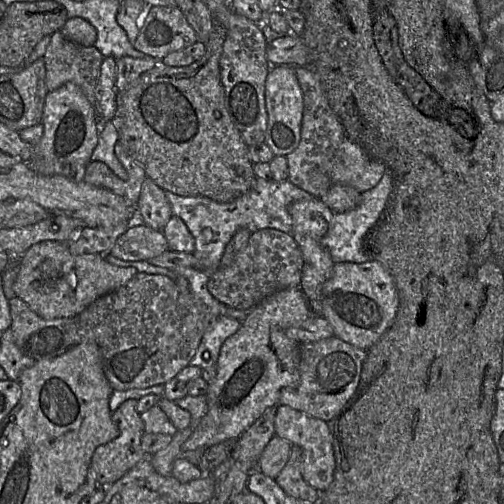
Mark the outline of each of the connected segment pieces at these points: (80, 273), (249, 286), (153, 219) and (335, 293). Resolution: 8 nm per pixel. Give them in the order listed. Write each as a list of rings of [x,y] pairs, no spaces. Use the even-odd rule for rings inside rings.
[[[43,241],[19,256],[13,291],[43,319],[67,318],[79,314],[88,305],[96,303],[97,298],[123,286],[136,273],[133,267],[110,264],[101,254],[73,255],[68,242]]]
[[[271,228],[261,229],[251,234],[232,264],[208,272],[208,290],[224,305],[249,311],[278,290],[300,287],[303,265],[301,250],[292,233]]]
[[[148,177],[142,183],[136,208],[138,219],[155,230],[162,231],[173,216],[165,191]]]
[[[372,259],[363,263],[335,263],[318,300],[319,313],[331,324],[334,336],[364,350],[373,346],[391,327],[398,307],[398,292],[392,275]]]

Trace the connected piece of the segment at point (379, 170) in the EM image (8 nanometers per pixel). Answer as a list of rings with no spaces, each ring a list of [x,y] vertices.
[[[310,66],[294,67],[303,93],[303,119],[298,147],[288,154],[289,180],[296,186],[321,198],[335,184],[351,186],[363,193],[375,187],[387,166],[370,160],[363,148],[351,141],[340,120],[331,110],[316,72]]]

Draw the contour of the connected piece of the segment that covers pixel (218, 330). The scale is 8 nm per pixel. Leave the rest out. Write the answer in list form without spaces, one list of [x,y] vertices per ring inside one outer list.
[[[226,315],[220,316],[207,328],[195,355],[190,360],[190,366],[205,368],[216,366],[221,347],[231,335],[240,328],[241,322]]]

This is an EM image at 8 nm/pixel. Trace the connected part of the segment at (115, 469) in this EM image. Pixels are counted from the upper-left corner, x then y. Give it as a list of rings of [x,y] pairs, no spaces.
[[[130,399],[124,402],[111,419],[119,429],[119,435],[106,444],[98,446],[92,455],[91,466],[99,487],[106,488],[122,478],[138,462],[148,458],[141,447],[141,440],[145,432],[145,426],[137,411],[138,400]]]

